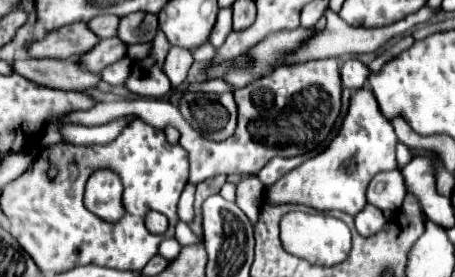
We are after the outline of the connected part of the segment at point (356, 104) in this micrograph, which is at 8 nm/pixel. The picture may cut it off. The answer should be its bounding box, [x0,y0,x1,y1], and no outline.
[266,87,396,217]

